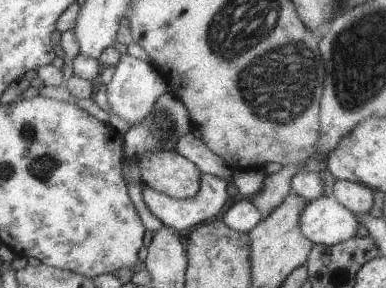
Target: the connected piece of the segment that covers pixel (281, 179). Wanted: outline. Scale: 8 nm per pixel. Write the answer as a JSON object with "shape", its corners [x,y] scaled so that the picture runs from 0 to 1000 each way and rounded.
{"shape":[[[749,566],[736,573],[715,604],[692,611],[681,660],[650,688],[655,708],[679,736],[684,757],[692,757],[692,747],[710,722],[718,722],[741,691],[746,674],[754,674],[756,618],[788,576],[788,566]]]}

